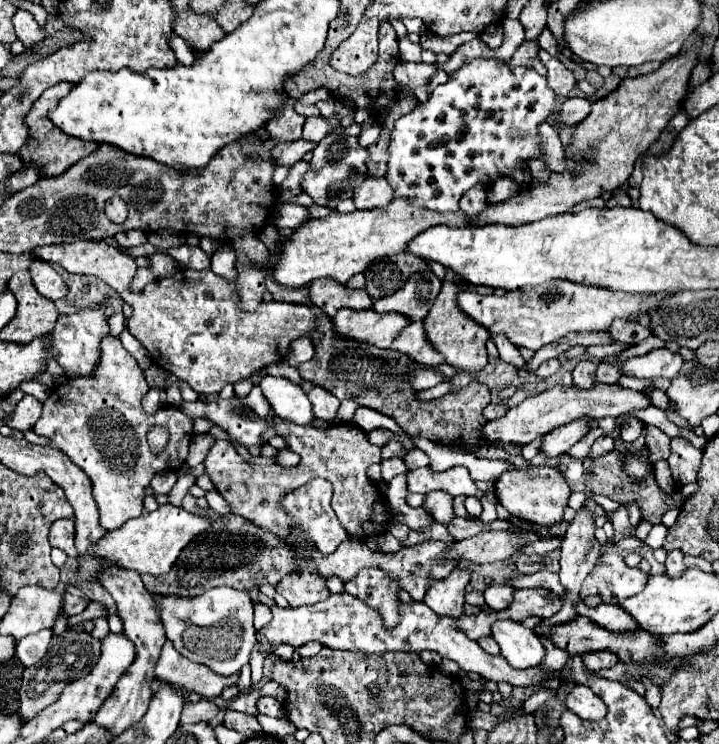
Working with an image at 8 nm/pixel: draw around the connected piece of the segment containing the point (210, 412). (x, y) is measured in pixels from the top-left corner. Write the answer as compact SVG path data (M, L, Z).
M255 385L251 389L251 393L247 397L231 397L231 399L215 399L215 401L195 401L195 403L187 403L183 401L179 405L179 409L187 415L191 415L193 419L209 419L211 423L219 425L231 439L231 443L243 447L243 449L251 449L251 447L257 447L261 449L265 443L261 439L261 433L269 427L269 411L271 411L271 405L267 405L267 399L263 397L261 393L261 387Z

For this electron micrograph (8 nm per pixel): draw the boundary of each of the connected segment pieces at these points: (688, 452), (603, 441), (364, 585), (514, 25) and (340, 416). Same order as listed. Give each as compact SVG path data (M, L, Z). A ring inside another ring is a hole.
M675 437L671 439L671 455L667 459L673 481L679 481L679 487L685 483L691 483L697 479L697 471L701 465L701 451L695 449L687 439Z
M601 435L601 437L593 443L589 457L599 457L599 455L603 455L603 453L607 453L607 451L613 451L613 449L615 449L615 441L613 441L613 437L609 437L609 435Z
M365 569L355 579L345 583L347 593L357 595L373 609L379 609L387 627L399 623L397 589L399 589L399 583L391 579L387 573L381 573L379 569Z
M505 19L503 21L503 35L505 35L503 45L497 51L503 51L505 53L503 61L507 61L515 53L515 49L523 43L525 29L523 29L523 25L517 19Z
M343 401L341 407L339 407L339 411L337 411L337 421L339 421L339 423L351 421L357 409L359 409L359 407L357 407L353 401Z

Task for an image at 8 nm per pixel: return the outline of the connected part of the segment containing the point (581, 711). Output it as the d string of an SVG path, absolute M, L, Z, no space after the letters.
M575 685L565 703L569 711L587 721L599 721L607 715L607 705L603 705L603 699L591 693L591 689L585 685Z

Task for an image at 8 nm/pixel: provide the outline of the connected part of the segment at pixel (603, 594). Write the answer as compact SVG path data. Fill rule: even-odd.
M609 551L583 581L581 595L599 595L605 603L619 605L619 601L643 591L647 587L647 577L651 575L637 567L627 567L619 553Z

